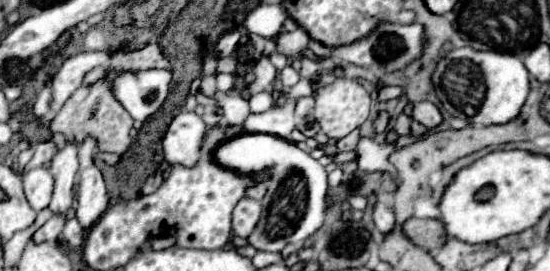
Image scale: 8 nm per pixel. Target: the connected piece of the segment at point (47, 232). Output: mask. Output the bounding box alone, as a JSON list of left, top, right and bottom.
[32,210,74,242]

